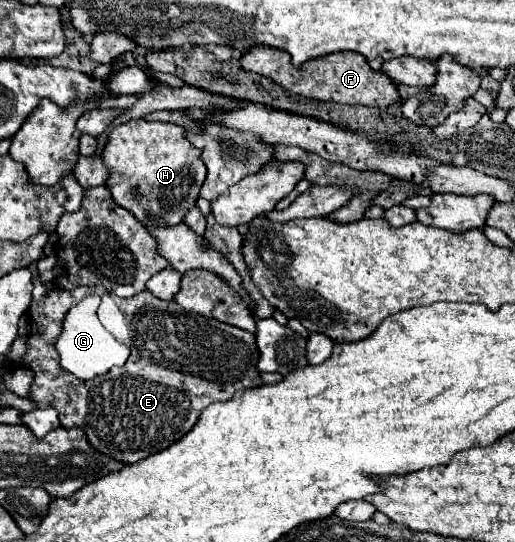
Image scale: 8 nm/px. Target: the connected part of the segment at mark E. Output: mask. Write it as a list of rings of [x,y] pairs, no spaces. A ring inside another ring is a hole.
[[[91,286],[53,290],[41,300],[31,302],[27,352],[19,364],[33,372],[29,394],[37,408],[57,408],[61,426],[83,428],[87,440],[99,452],[123,464],[139,462],[183,438],[211,402],[227,402],[237,390],[263,384],[257,370],[259,350],[255,334],[183,310],[175,300],[159,300],[147,290],[133,298],[119,298],[107,290],[101,292],[101,304],[109,304],[105,316],[113,316],[113,324],[125,332],[125,344],[129,344],[131,354],[123,368],[113,368],[113,372],[97,376],[97,380],[87,380],[85,384],[73,380],[69,372],[57,368],[53,336],[57,336],[61,316],[89,292],[93,292]]]

